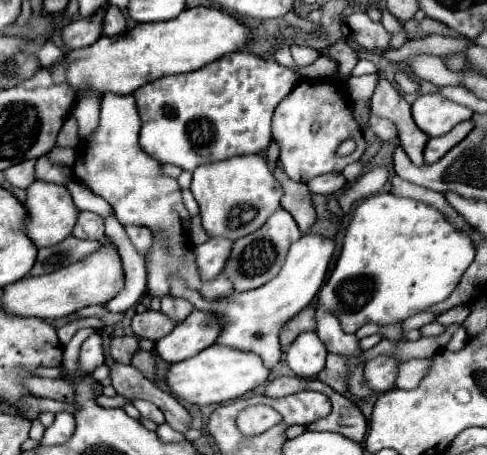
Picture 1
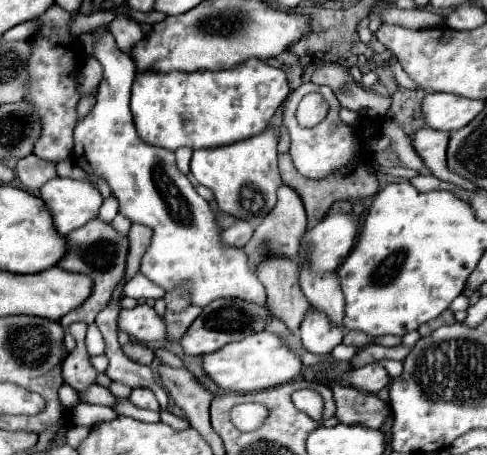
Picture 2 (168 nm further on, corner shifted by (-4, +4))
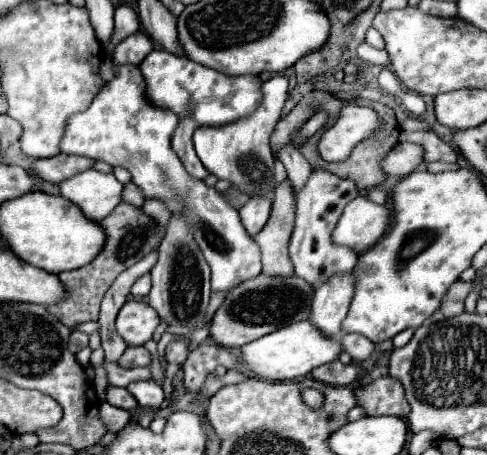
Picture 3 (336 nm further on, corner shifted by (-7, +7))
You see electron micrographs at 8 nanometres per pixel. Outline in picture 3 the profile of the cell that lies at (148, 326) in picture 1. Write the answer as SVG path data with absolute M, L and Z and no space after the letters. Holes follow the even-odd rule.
M126 302L116 318L116 330L130 346L142 346L152 340L160 324L158 312L146 302Z

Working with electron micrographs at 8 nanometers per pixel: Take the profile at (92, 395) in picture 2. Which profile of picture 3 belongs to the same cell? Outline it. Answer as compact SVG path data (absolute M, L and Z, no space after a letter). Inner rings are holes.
M116 386L106 388L106 402L124 410L134 410L138 406L134 396L126 388L116 388Z

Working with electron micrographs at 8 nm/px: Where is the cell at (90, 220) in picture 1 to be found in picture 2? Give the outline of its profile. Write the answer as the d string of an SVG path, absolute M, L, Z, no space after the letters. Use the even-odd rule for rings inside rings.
M111 194L105 199L105 203L101 205L99 217L103 217L103 221L113 221L113 217L117 215L117 209L119 209L119 207L117 207L117 199Z

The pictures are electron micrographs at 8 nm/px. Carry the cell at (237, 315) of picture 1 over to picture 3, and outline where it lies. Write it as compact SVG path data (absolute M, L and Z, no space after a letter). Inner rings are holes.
M364 196L354 198L342 212L334 232L332 242L352 248L352 252L362 254L388 230L390 210L378 206Z

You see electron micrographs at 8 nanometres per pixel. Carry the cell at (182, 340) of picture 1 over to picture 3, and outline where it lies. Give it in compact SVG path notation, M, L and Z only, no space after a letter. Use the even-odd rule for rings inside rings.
M260 274L252 280L246 280L244 284L228 292L222 306L216 310L208 328L210 338L224 348L240 348L242 344L248 344L260 336L266 336L268 332L274 332L276 328L284 328L292 322L306 320L312 292L314 288L306 284L304 280L300 280L298 276L270 278Z

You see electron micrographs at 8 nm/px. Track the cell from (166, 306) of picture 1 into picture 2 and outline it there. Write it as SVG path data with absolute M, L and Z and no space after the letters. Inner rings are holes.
M191 305L189 309L185 309L181 313L167 311L163 317L165 325L167 325L165 341L181 341L181 337L185 335L185 331L191 327L191 323L197 319L199 313L201 313L201 307L195 307L195 305Z

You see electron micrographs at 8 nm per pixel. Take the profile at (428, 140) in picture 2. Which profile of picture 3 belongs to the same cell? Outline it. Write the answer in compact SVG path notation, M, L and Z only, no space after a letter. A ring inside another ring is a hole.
M400 142L388 152L382 168L390 176L406 176L414 172L422 164L422 160L424 160L424 148L420 144Z

